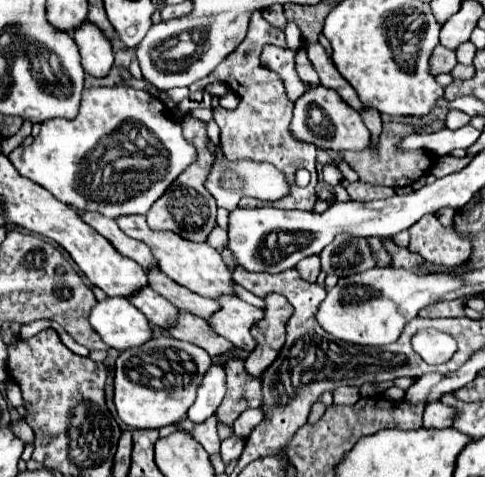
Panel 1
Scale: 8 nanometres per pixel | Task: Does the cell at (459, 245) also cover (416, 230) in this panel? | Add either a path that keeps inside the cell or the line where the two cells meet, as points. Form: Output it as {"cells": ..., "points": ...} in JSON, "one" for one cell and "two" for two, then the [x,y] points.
{"cells":"one","points":[[438,236]]}

